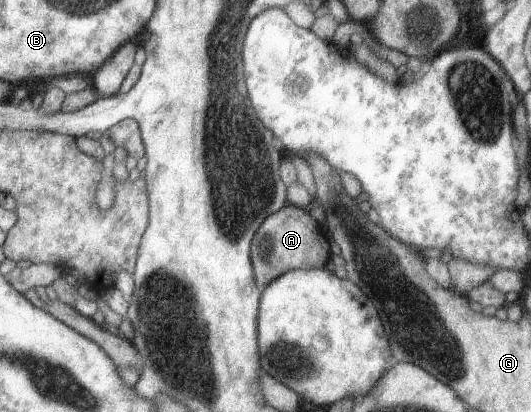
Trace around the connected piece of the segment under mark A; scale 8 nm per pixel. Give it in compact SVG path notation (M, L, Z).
M289 203L271 214L255 234L250 251L255 283L263 290L269 282L288 271L324 268L331 259L330 244L331 239L326 231L308 212Z

